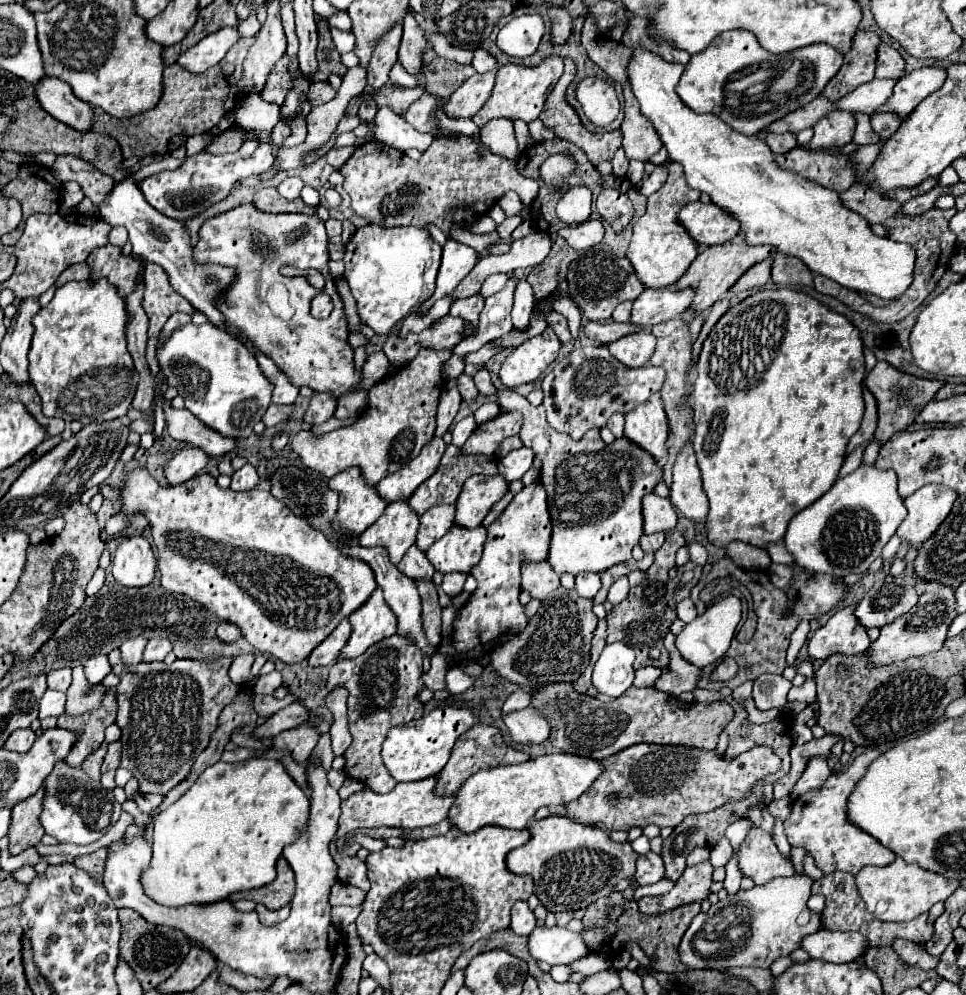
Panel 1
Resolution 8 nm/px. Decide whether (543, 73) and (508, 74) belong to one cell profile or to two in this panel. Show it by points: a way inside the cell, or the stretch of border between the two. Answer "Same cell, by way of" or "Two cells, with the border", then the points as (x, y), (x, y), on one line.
Same cell, by way of (525, 82)

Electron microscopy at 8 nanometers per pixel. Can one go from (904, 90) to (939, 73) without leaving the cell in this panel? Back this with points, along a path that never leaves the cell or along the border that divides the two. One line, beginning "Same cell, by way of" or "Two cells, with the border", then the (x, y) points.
Same cell, by way of (913, 81)

